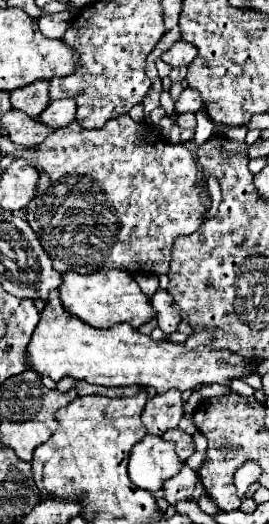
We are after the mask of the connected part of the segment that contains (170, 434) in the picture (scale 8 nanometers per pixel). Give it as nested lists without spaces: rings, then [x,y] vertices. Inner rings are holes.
[[[179,427],[175,429],[169,429],[167,433],[163,433],[163,439],[165,441],[173,441],[175,443],[175,453],[179,455],[181,461],[187,461],[187,457],[195,451],[195,445],[193,445],[193,437],[185,431],[181,431]]]

